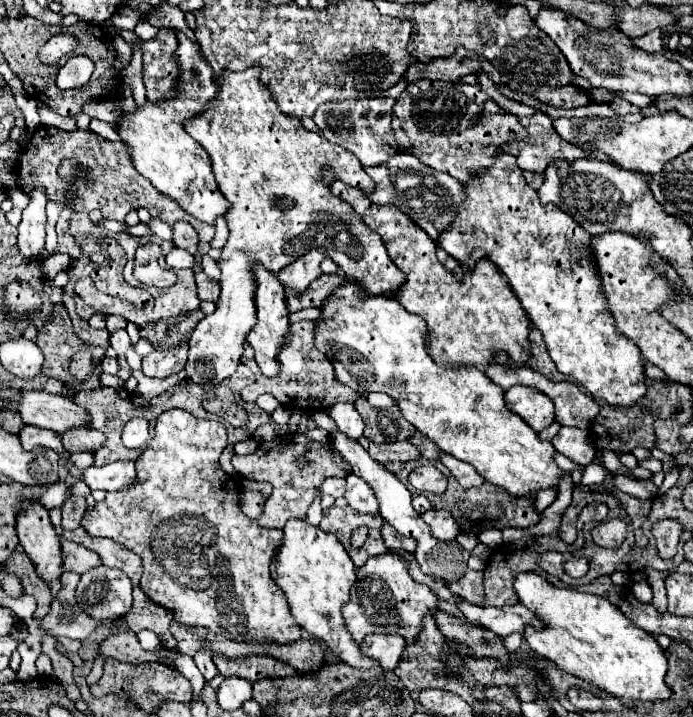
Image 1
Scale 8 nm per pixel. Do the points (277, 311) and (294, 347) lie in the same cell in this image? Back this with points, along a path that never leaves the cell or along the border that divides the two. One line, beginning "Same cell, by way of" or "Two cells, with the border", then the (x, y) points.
Two cells, with the border (246, 341), (252, 346), (254, 359), (260, 371), (266, 377), (278, 376), (278, 355), (286, 342), (286, 335), (288, 334), (290, 324)

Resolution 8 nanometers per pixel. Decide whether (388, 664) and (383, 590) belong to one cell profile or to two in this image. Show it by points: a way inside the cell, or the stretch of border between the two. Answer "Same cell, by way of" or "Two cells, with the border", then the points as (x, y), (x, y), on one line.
Two cells, with the border (358, 643), (361, 643), (363, 638), (370, 633), (397, 633), (404, 636), (408, 643)

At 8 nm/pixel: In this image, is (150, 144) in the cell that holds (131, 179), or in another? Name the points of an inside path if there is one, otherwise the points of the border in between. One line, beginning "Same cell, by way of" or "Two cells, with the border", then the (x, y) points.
Two cells, with the border (120, 141), (125, 143), (132, 163), (141, 176), (147, 178), (159, 192), (177, 200), (184, 211), (189, 212), (191, 216), (200, 220)

